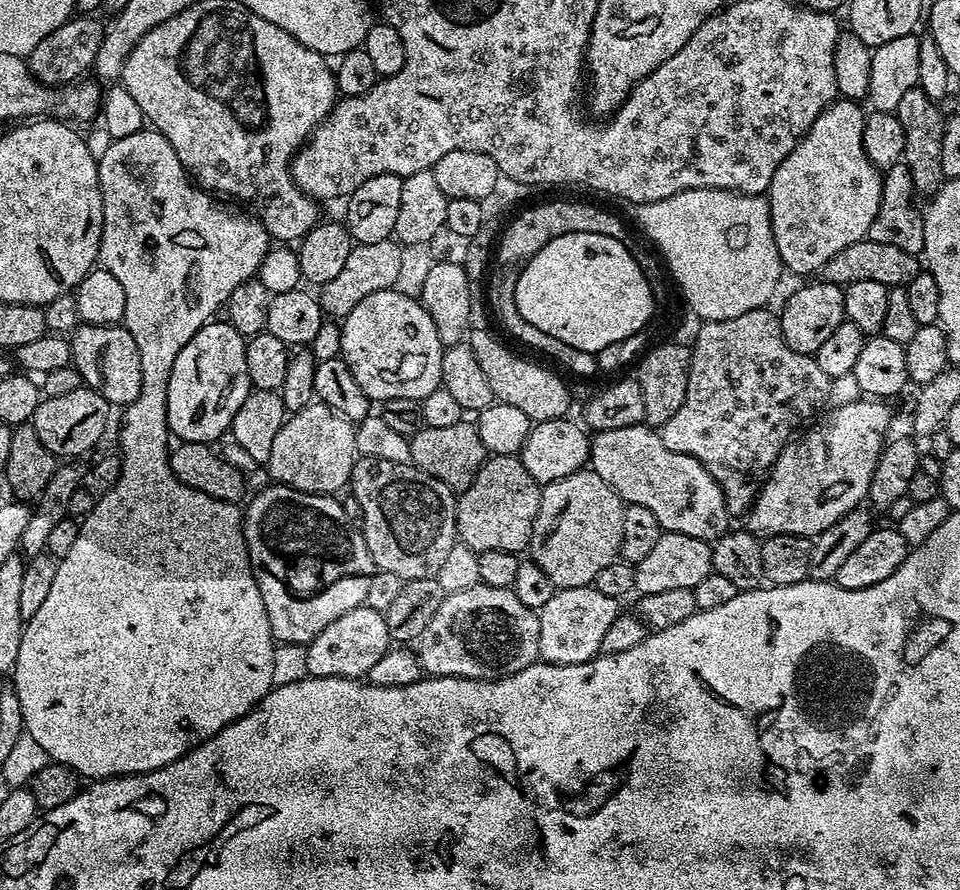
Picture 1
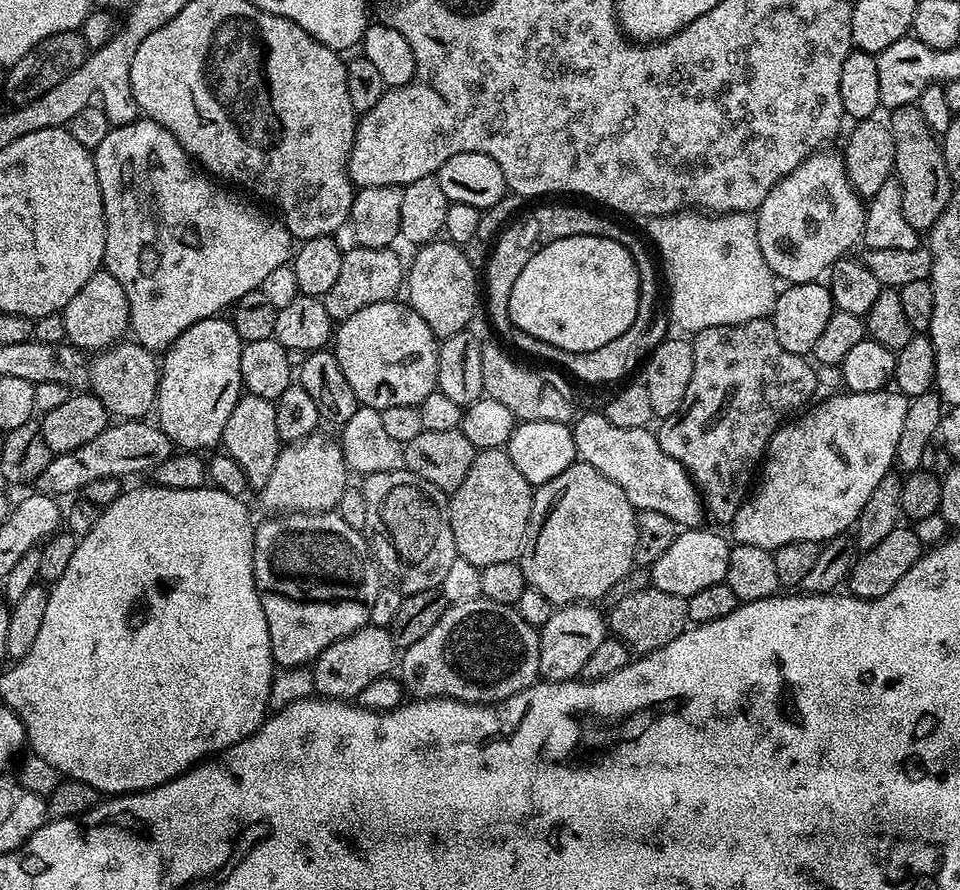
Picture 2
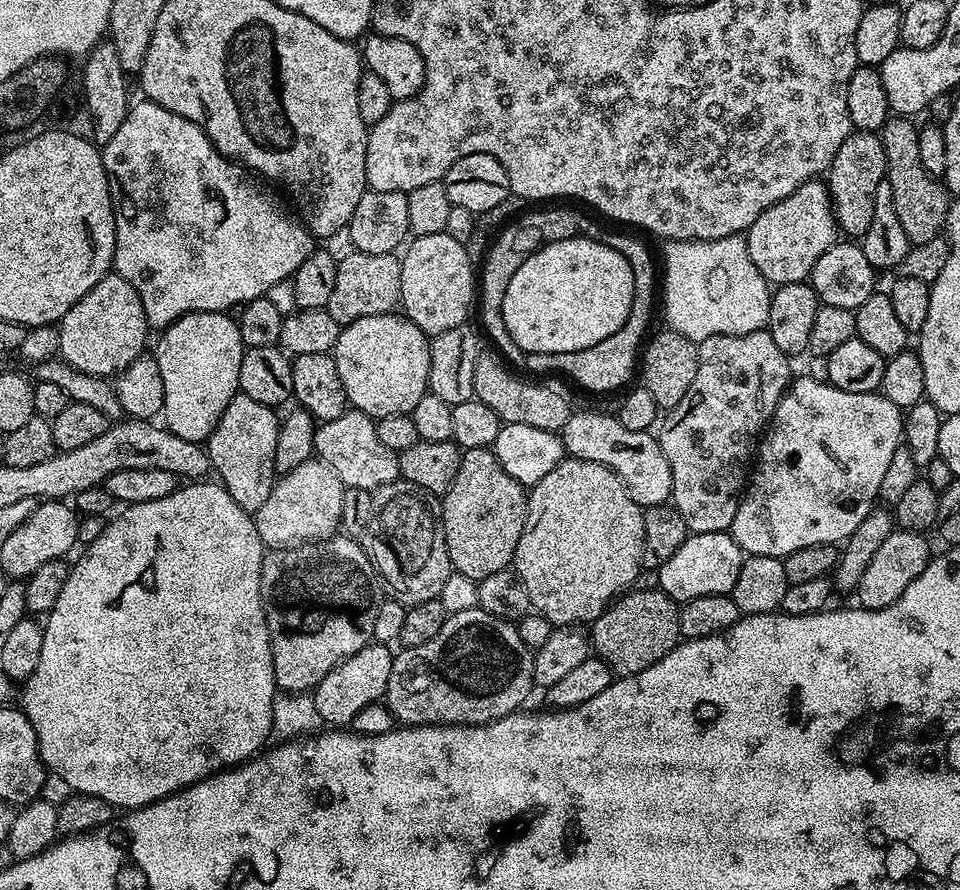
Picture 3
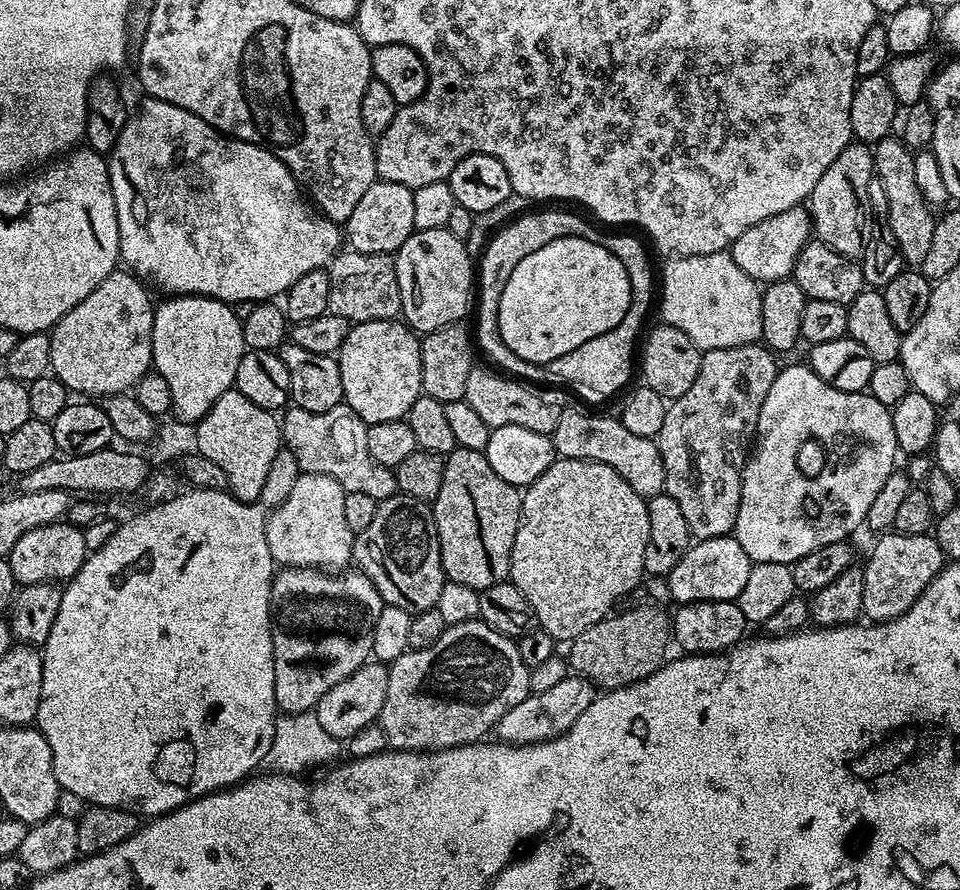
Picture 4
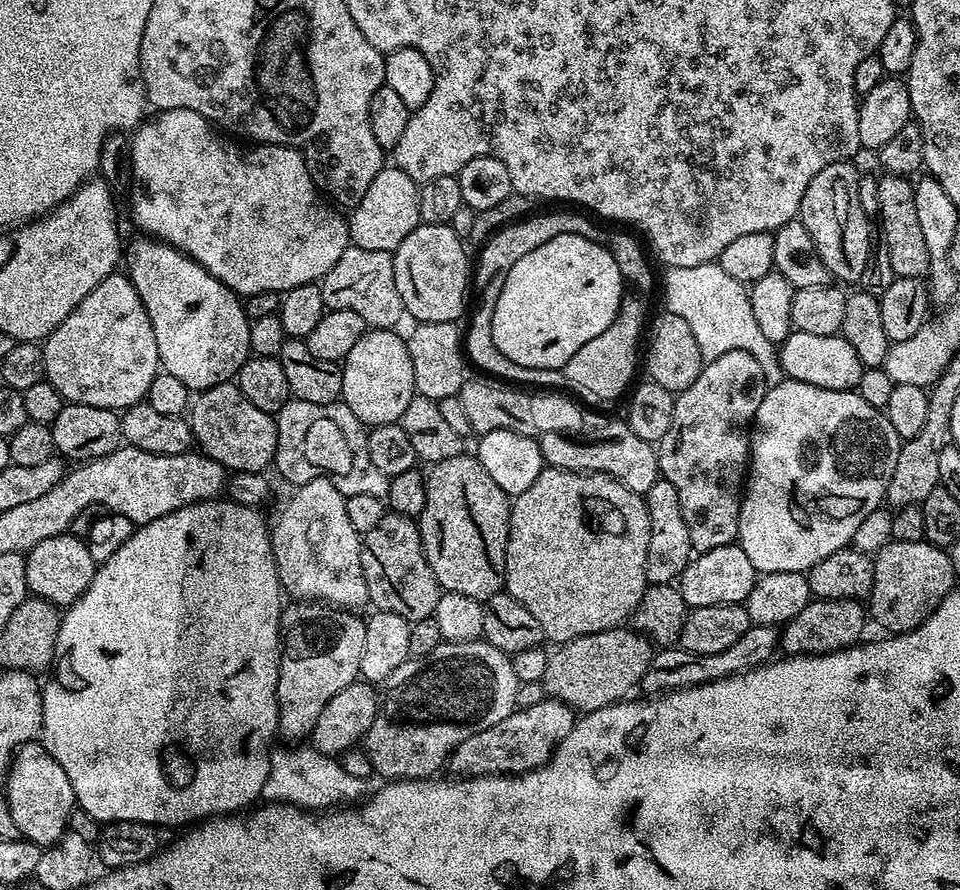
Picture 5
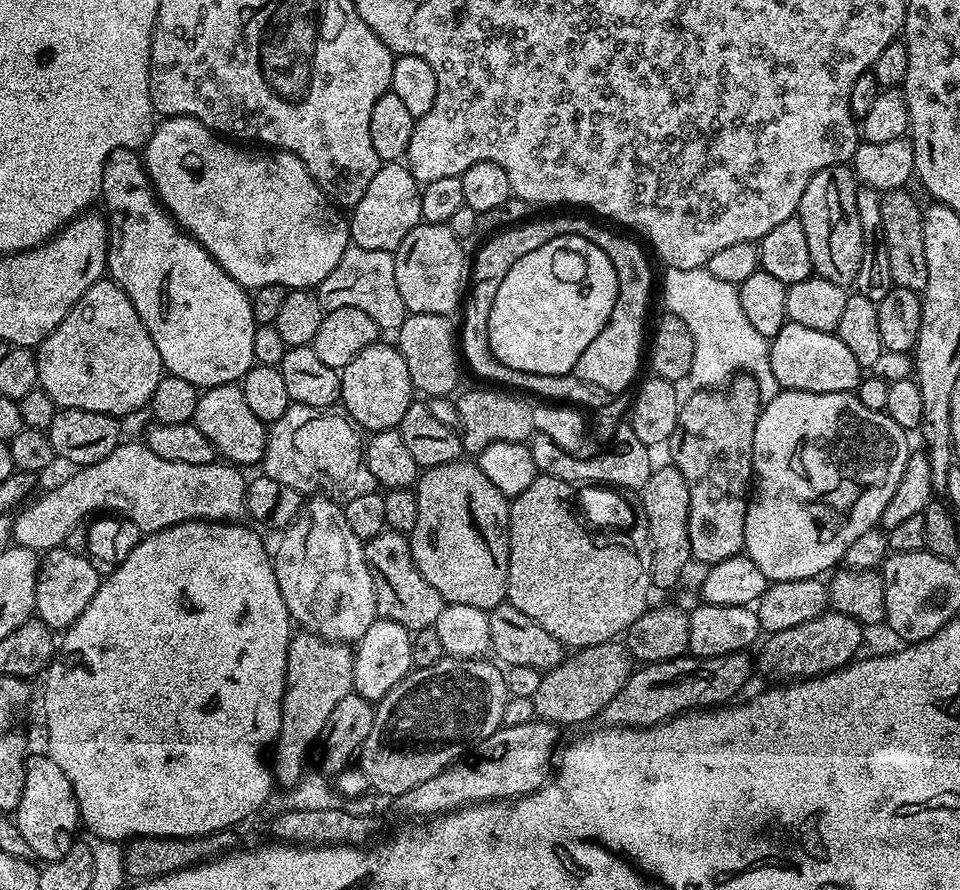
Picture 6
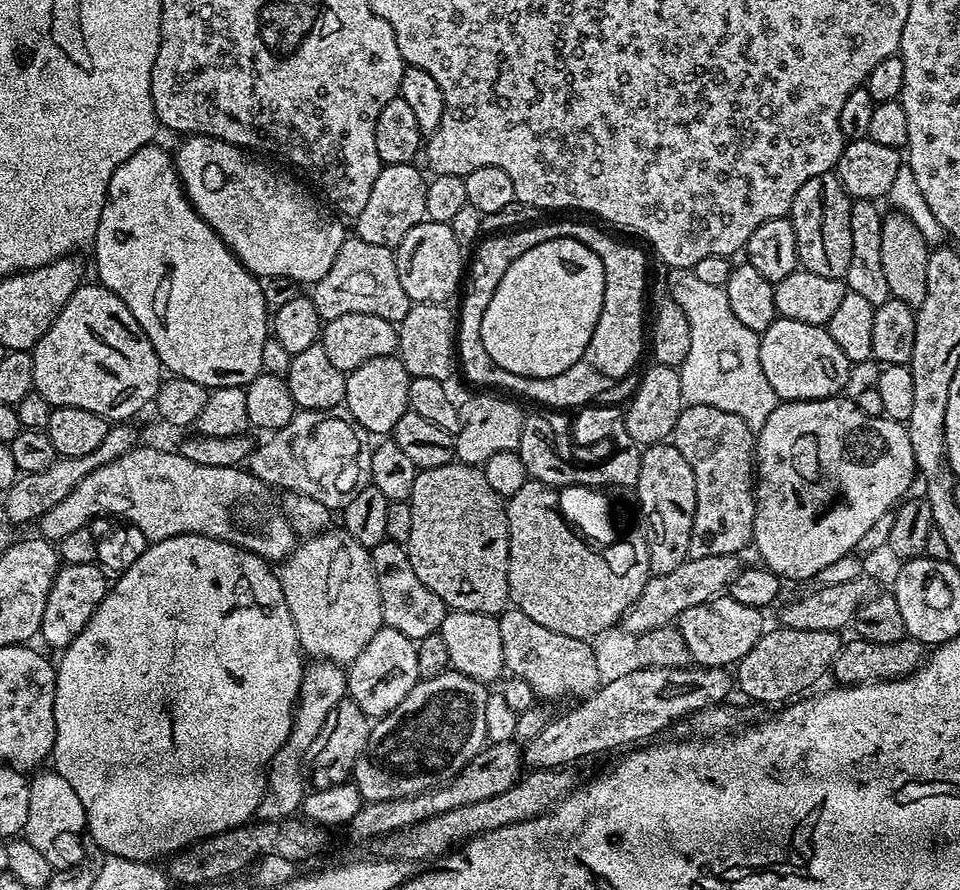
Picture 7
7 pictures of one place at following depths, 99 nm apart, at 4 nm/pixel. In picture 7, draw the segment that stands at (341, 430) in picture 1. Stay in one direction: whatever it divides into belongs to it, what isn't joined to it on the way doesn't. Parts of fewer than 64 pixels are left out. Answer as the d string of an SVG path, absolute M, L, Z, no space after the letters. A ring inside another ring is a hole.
M329 530L318 536L301 539L292 555L279 565L278 575L290 618L294 618L300 647L317 661L341 666L351 664L358 654L362 654L362 650L366 650L366 642L370 642L370 638L374 638L376 631L384 624L369 549L354 542L354 538L350 538L346 531Z

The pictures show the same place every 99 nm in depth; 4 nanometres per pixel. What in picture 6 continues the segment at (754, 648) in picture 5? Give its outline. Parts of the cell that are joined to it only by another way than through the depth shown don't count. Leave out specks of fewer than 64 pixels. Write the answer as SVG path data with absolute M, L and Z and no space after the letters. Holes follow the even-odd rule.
M747 651L714 658L685 654L666 662L637 667L618 694L604 707L603 723L613 728L651 728L673 716L727 705L736 698L731 696L738 695L740 687L752 674L754 676L754 660L748 655Z

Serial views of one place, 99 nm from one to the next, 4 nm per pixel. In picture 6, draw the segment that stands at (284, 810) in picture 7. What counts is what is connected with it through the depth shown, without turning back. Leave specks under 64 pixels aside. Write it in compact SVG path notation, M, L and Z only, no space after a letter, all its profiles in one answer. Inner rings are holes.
M300 630L288 641L286 658L286 682L282 698L282 722L280 732L274 741L276 765L270 771L275 783L281 789L292 788L305 773L304 759L309 759L326 718L342 698L353 691L352 671L354 670L354 652L347 643L339 640L326 640L315 632Z

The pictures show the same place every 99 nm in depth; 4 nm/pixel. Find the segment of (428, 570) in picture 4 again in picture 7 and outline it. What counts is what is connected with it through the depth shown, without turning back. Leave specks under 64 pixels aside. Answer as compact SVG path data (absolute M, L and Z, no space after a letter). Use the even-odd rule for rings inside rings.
M386 538L378 542L378 546L370 549L370 555L384 624L398 630L398 634L406 634L406 638L417 642L427 636L437 635L450 609L442 602L442 598L438 598L438 594L428 589L426 582L422 582L418 574L414 574L414 566L410 566L407 547Z

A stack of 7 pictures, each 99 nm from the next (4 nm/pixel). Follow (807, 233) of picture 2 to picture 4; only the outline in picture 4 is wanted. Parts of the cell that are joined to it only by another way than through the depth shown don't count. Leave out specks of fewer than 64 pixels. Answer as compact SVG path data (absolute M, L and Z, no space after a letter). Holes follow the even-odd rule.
M807 207L782 210L782 214L774 214L774 218L766 218L766 222L758 222L758 226L750 226L742 238L738 238L730 249L734 262L750 278L757 282L787 280L795 273L796 259L800 251L808 245L813 235L812 217Z

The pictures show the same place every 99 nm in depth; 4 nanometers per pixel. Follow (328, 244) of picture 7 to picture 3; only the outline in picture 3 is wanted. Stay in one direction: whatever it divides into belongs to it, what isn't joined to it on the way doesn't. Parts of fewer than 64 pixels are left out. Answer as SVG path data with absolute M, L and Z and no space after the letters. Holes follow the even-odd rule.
M140 98L137 104L135 101L129 107L122 126L118 126L118 130L114 133L114 138L110 138L110 142L103 145L102 155L104 169L108 172L108 182L112 186L116 209L116 249L112 259L112 268L115 275L126 278L126 282L130 282L134 290L138 290L138 298L142 298L142 310L146 310L149 329L163 330L180 316L185 316L187 312L222 312L230 310L236 304L261 299L269 293L268 290L282 281L285 283L294 276L298 266L315 249L315 239L303 221L295 217L292 219L282 211L281 202L264 188L266 186L259 179L256 179L236 161L223 156L197 124L182 118L182 114L174 114L166 110L166 106L158 106L153 100Z

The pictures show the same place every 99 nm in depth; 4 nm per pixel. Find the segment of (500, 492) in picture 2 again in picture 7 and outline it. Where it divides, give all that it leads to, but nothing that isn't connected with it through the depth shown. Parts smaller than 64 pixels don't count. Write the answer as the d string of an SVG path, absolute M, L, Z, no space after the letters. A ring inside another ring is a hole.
M453 462L446 466L434 466L433 468L421 468L414 478L414 490L408 499L410 504L410 514L414 514L410 529L410 542L406 546L408 549L408 557L410 558L410 566L414 566L414 574L418 574L418 578L422 578L422 582L426 582L426 586L434 594L438 594L438 598L442 598L442 602L447 604L449 609L458 612L481 612L487 616L496 616L509 607L510 597L508 594L508 509L506 507L505 497L500 496L494 490L494 486L490 486L490 482L486 482L483 471L479 467L470 464L461 464Z

